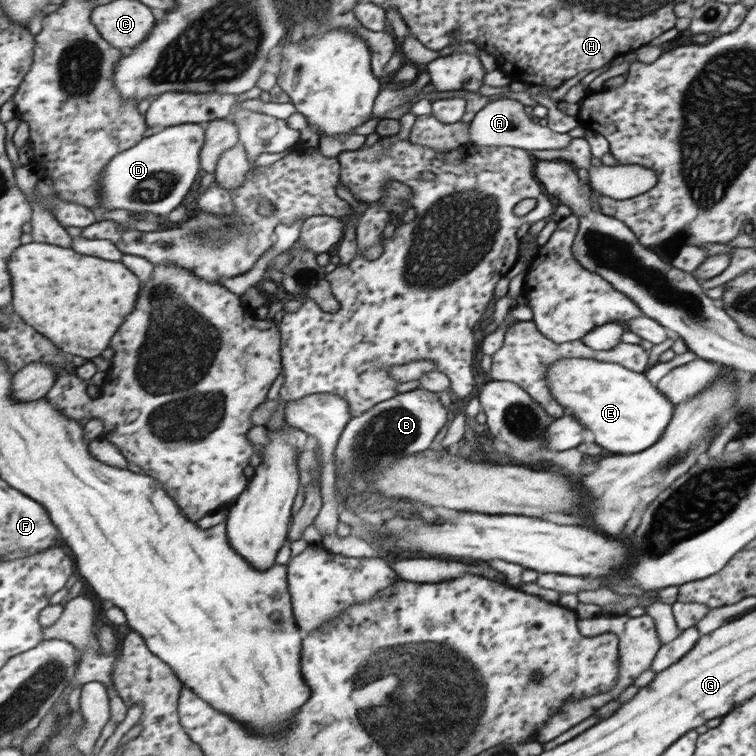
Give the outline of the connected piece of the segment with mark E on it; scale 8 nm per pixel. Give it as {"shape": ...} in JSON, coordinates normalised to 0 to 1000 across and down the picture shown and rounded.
{"shape":[[[745,475],[722,487],[721,499],[735,530],[772,565],[786,571],[788,587],[807,598],[839,601],[860,594],[890,556],[892,533],[852,493],[812,479]]]}

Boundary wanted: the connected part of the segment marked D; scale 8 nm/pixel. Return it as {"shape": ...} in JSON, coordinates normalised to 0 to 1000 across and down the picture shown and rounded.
{"shape":[[[246,163],[218,168],[206,177],[190,181],[177,196],[161,200],[135,231],[132,254],[136,278],[164,275],[180,286],[193,279],[216,291],[257,259],[254,249],[269,224],[267,200],[274,185],[274,164]]]}

